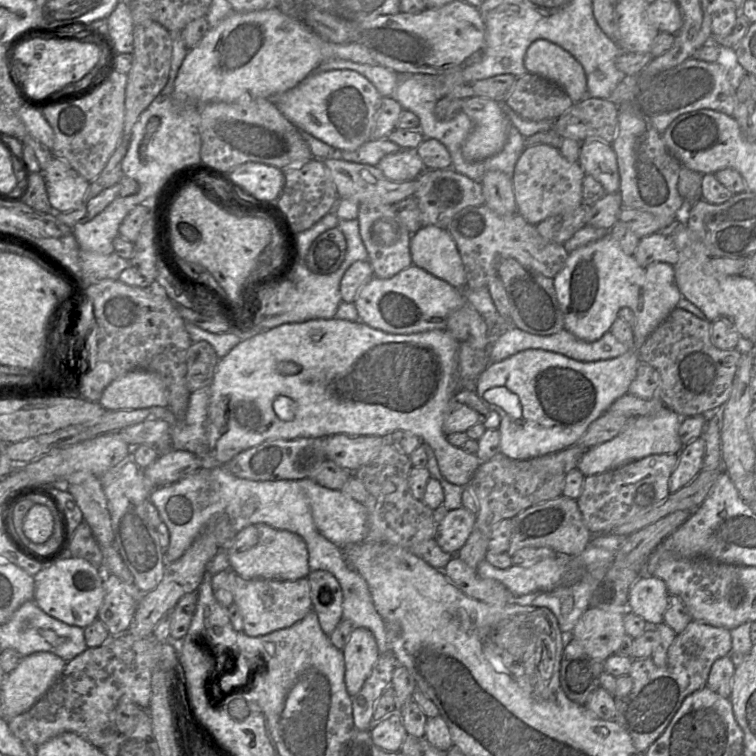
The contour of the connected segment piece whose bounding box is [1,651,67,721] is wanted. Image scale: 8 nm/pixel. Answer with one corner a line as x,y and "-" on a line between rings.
36,652
22,657
14,670
5,675
1,686
3,717
7,721
30,709
55,683
66,661
52,652

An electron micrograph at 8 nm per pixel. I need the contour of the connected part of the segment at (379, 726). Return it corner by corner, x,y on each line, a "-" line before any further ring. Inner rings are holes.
394,712
379,722
373,722
370,728
375,745
388,752
399,752
407,731
400,712

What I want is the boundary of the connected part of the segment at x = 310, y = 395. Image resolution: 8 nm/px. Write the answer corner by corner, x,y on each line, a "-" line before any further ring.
313,319
302,323
283,324
244,339
225,357
219,359
210,386
210,402
207,415
207,439
211,463
223,466
235,456
268,440
294,440
298,438
326,438
332,435
381,436
389,438
397,430
405,430
417,435
422,444
430,447
437,459
442,476
449,482
467,486
480,465
476,454
471,454
451,445
446,439
444,419
451,397
459,390
459,341
448,330
431,330
413,334
391,334
372,328
360,321
341,319

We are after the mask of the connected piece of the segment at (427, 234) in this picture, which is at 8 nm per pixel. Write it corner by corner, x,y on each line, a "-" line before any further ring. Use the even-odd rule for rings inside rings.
422,227
411,235
412,265
442,279
451,286
466,290
466,276
456,243
445,228

